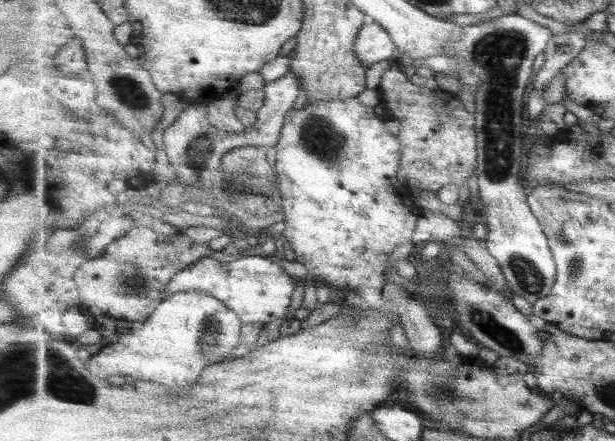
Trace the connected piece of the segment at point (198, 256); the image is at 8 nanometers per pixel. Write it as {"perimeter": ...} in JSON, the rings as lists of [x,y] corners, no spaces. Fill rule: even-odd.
{"perimeter":[[[135,225],[123,238],[112,242],[101,258],[84,262],[75,271],[74,279],[83,298],[79,310],[85,312],[91,324],[109,316],[142,325],[164,301],[165,290],[178,272],[215,253],[207,243],[195,244],[180,232],[166,235],[150,226]]]}

